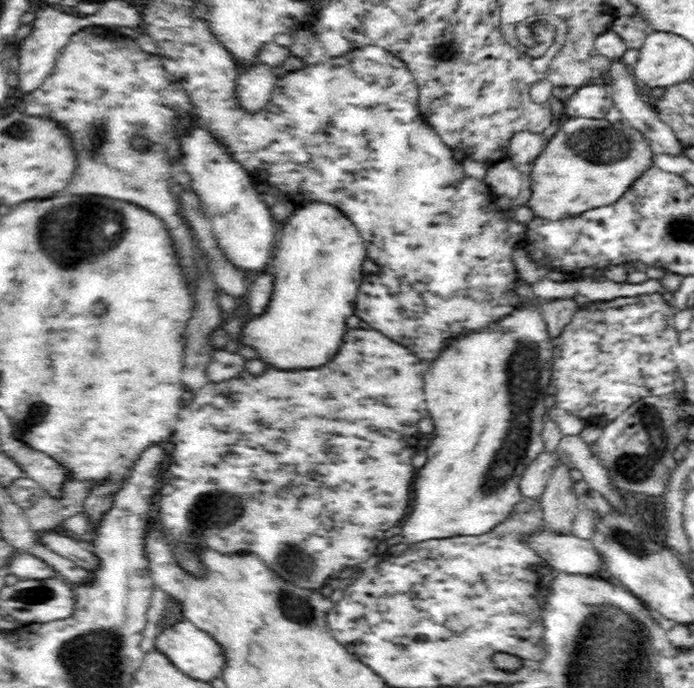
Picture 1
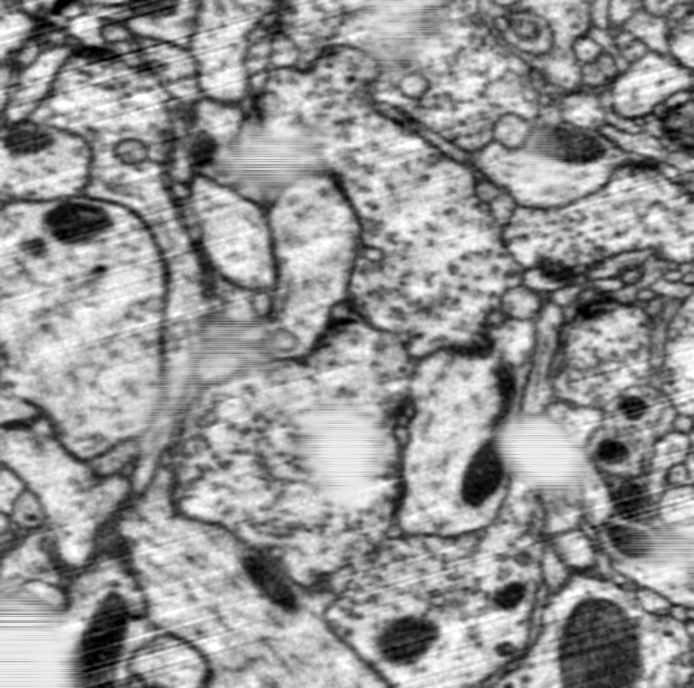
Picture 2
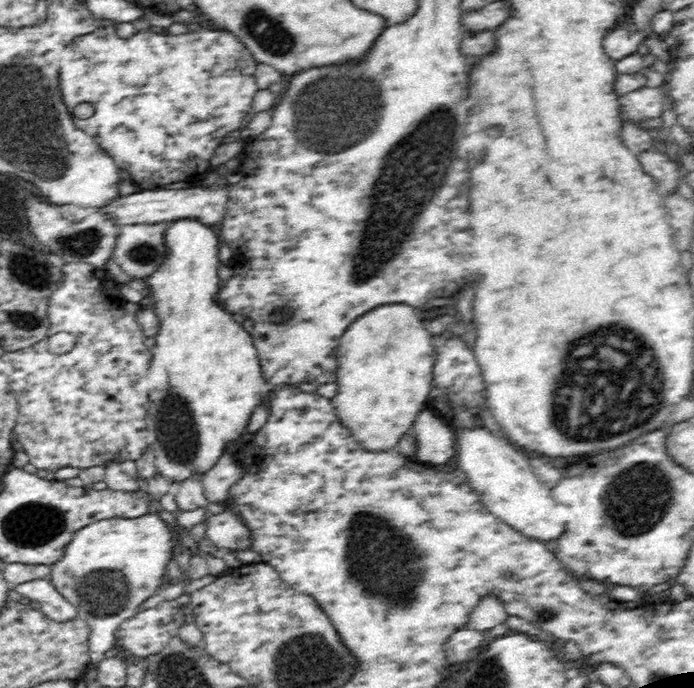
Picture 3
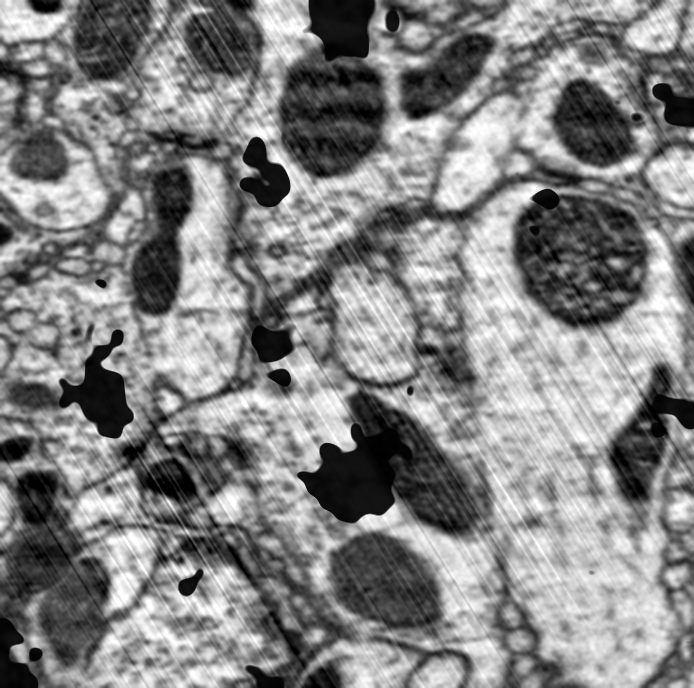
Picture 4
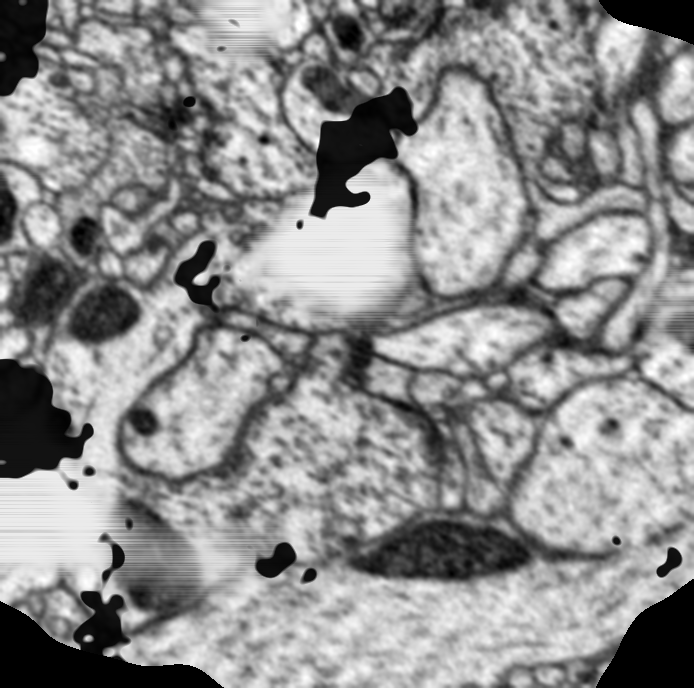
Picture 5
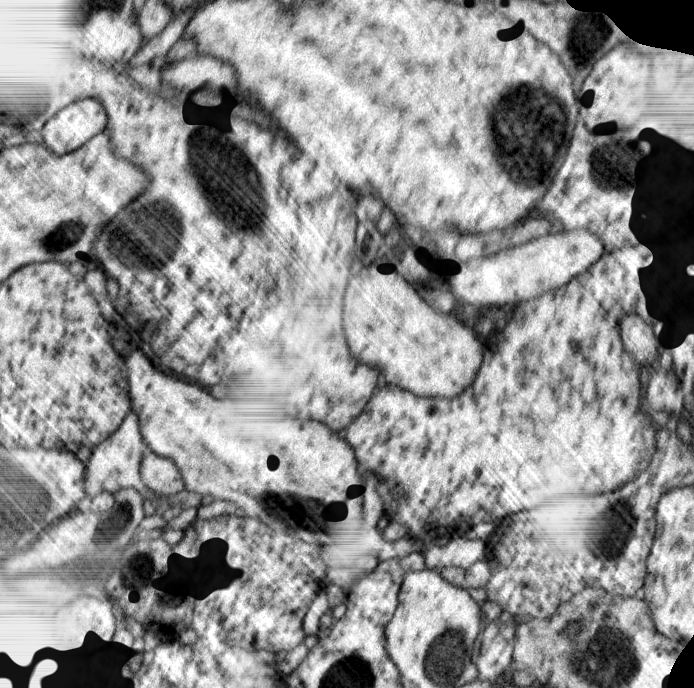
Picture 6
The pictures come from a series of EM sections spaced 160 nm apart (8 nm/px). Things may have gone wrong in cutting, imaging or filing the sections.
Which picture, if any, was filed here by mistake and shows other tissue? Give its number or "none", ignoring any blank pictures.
none

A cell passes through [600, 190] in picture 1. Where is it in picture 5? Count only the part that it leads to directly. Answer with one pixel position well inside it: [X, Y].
[323, 110]

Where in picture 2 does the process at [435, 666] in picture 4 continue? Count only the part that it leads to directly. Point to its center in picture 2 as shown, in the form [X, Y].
[164, 663]

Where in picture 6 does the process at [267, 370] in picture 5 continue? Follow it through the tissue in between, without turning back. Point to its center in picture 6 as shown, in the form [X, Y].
[256, 464]

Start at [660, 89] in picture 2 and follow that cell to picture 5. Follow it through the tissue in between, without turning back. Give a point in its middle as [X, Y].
[283, 16]

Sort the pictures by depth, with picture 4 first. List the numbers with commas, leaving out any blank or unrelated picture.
4, 3, 6, 1, 2, 5

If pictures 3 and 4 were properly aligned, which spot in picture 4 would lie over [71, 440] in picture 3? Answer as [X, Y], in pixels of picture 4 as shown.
[56, 308]

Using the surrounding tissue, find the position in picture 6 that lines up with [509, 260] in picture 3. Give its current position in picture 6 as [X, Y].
[359, 156]

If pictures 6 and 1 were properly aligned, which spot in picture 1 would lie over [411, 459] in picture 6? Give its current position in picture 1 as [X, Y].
[433, 272]

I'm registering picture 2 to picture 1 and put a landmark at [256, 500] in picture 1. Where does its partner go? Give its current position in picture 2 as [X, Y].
[262, 501]

